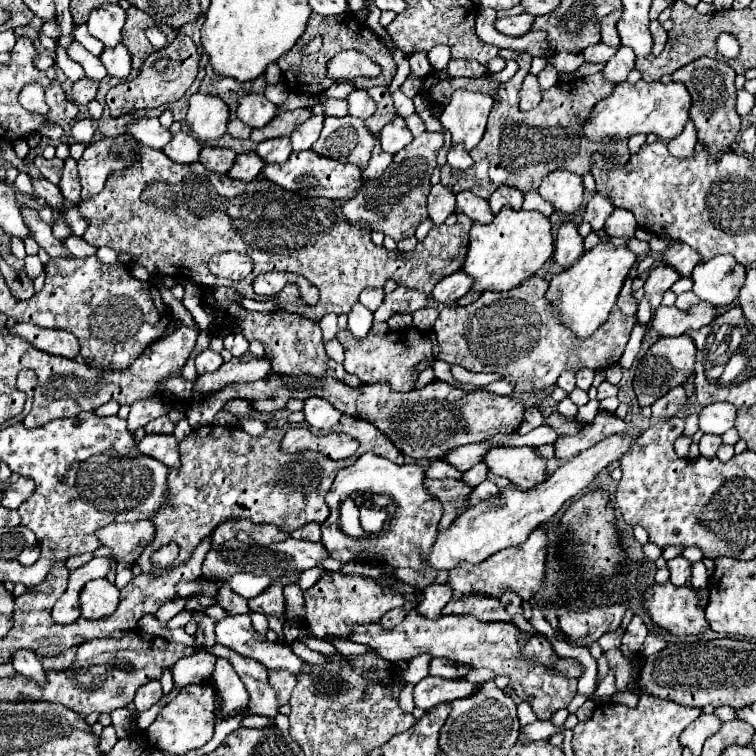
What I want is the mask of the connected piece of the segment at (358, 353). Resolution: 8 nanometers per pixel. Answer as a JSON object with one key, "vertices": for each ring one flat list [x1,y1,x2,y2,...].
{"vertices":[[346,328,346,330,340,330,336,338,342,342,346,350,346,360,344,360,346,372,356,374,364,384,388,382,390,388,396,392,412,390,416,382,416,376,412,376,414,364,418,364,422,358,432,358,432,346,428,336,424,336,416,328,410,328,404,332,390,332,390,334,370,332,364,340,354,340,352,332]]}

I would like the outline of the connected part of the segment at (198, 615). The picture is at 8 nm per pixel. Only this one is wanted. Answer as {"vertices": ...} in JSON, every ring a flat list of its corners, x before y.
{"vertices":[[194,610,194,612,192,612,192,618,194,618,194,622,198,624,198,628,204,632,204,638,206,638,204,646,212,648,212,646,216,644,216,636,214,636,214,624,216,624,216,620,210,618,210,616,208,616,206,612,202,612,202,610]]}

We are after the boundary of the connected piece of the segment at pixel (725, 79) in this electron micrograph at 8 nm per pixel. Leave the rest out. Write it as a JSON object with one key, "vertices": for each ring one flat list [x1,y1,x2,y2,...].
{"vertices":[[700,58,692,64,686,64,684,68,678,68,672,74,672,80,682,82,690,96,692,96,692,108,690,108,690,120,694,122,698,130,698,140,706,146,710,154,714,152,730,152,732,142,740,132,740,116,736,112,736,88,734,88,734,70,714,58]]}

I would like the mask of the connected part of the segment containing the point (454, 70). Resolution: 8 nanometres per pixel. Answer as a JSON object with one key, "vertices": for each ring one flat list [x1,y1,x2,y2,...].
{"vertices":[[450,60,446,70,450,76,468,76,468,78,478,78,486,74,486,66,478,64,476,60]]}

